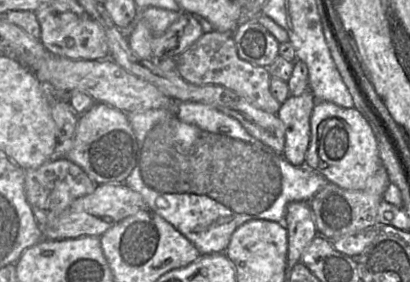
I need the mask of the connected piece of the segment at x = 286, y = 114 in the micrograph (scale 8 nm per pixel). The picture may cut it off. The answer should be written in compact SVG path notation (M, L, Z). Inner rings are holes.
M310 89L299 96L289 96L277 113L284 126L283 157L294 166L304 166L310 142L310 118L316 99Z

